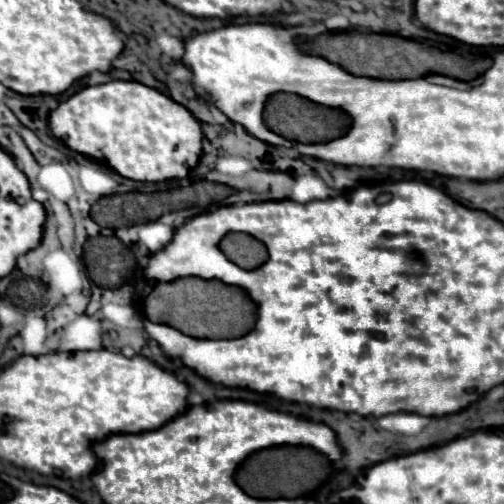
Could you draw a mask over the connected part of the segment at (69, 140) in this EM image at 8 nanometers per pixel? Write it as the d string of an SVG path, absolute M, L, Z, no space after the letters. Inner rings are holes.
M111 80L99 86L87 86L79 90L49 114L49 130L69 150L99 162L107 162L107 166L115 170L119 176L139 182L185 178L189 170L197 166L201 156L201 142L203 142L201 124L191 116L187 108L173 102L169 96L161 94L159 90L127 80Z

